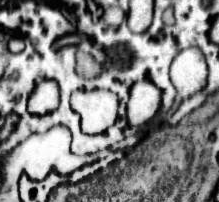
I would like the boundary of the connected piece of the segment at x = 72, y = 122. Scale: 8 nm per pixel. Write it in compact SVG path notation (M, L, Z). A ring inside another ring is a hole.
M68 100L68 104L60 104L59 107L58 107L54 112L51 112L50 114L46 114L46 115L44 115L44 116L37 116L37 115L35 115L35 114L30 114L30 116L36 116L36 128L34 128L34 131L35 131L35 132L36 132L36 130L37 130L37 131L39 130L39 131L41 131L41 132L42 132L42 130L44 131L44 127L46 127L46 123L47 123L47 126L48 126L49 128L50 128L50 126L52 127L52 125L53 125L53 126L55 126L55 125L68 126L68 128L70 128L72 137L82 136L82 134L84 134L84 133L82 133L81 128L80 128L80 117L79 117L78 114L76 114L75 112L72 111L72 109L71 109L71 107L70 107L70 100Z

